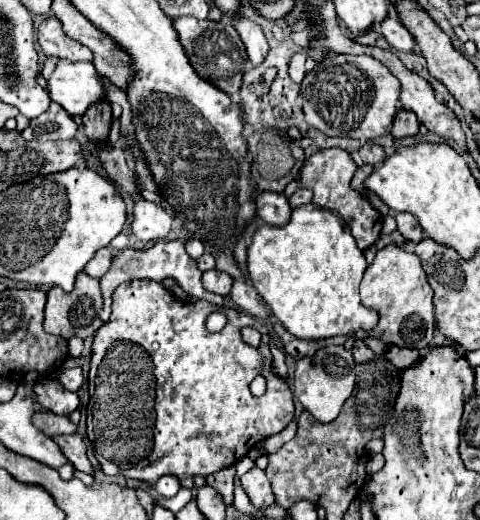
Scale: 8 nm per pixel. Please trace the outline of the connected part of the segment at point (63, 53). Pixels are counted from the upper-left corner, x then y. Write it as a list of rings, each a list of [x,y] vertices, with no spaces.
[[[57,17],[45,19],[39,29],[39,45],[47,57],[67,59],[67,61],[93,61],[93,55],[87,47],[83,47],[79,41],[71,39]]]

